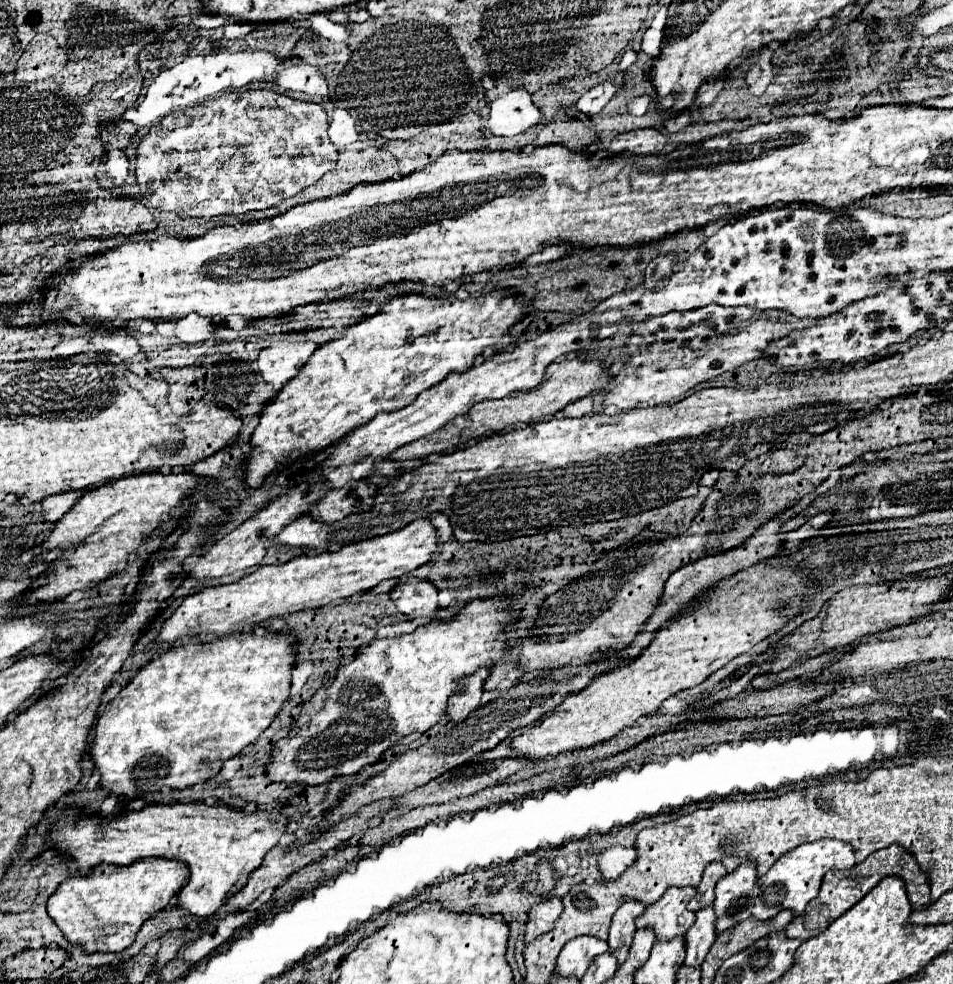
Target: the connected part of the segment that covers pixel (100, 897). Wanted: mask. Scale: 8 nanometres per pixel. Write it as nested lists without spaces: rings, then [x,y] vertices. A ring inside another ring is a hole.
[[[150,857],[128,867],[100,863],[88,875],[74,875],[60,883],[48,899],[48,915],[66,939],[86,953],[124,951],[134,943],[144,921],[164,909],[186,879],[186,865],[168,859]]]

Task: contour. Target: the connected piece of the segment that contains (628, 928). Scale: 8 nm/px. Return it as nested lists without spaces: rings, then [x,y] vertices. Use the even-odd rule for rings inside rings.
[[[626,901],[612,917],[610,923],[610,935],[608,935],[608,951],[618,959],[618,965],[626,961],[628,949],[632,945],[632,937],[636,933],[634,919],[642,915],[644,905],[638,901]]]

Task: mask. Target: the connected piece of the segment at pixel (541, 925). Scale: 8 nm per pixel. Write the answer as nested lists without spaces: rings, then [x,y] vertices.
[[[552,897],[540,905],[534,905],[532,911],[528,913],[528,923],[526,923],[526,935],[524,935],[524,941],[526,943],[532,943],[536,937],[548,933],[556,919],[562,915],[564,911],[564,905],[560,899]]]

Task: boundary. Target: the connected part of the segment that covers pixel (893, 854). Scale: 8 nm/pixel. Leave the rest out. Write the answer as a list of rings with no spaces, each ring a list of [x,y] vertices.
[[[890,845],[886,849],[880,849],[876,853],[872,853],[870,857],[866,857],[862,863],[854,865],[852,869],[846,871],[830,871],[824,875],[820,893],[816,899],[812,899],[804,913],[794,917],[794,921],[784,929],[784,933],[792,939],[800,939],[806,941],[810,937],[816,937],[818,933],[822,933],[834,919],[838,919],[846,909],[850,909],[854,903],[858,903],[874,885],[878,885],[884,877],[900,877],[906,883],[906,891],[908,891],[908,899],[912,903],[912,909],[924,909],[930,905],[930,887],[926,883],[926,875],[920,871],[916,859],[904,851],[900,845]]]

